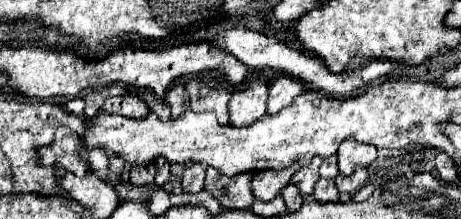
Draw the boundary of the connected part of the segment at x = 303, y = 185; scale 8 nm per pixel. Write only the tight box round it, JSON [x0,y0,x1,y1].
[292,158,322,196]

